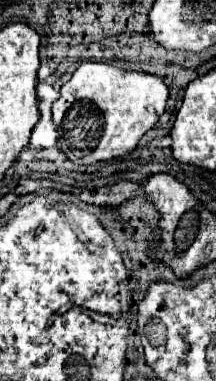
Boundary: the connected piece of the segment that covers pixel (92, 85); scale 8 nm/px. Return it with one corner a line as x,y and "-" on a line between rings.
84,61
70,81
60,89
60,99
52,105
52,117
58,125
60,147
66,157
78,165
122,157
132,151
140,137
156,125
164,113
168,87
158,75
128,69
122,61
98,63

